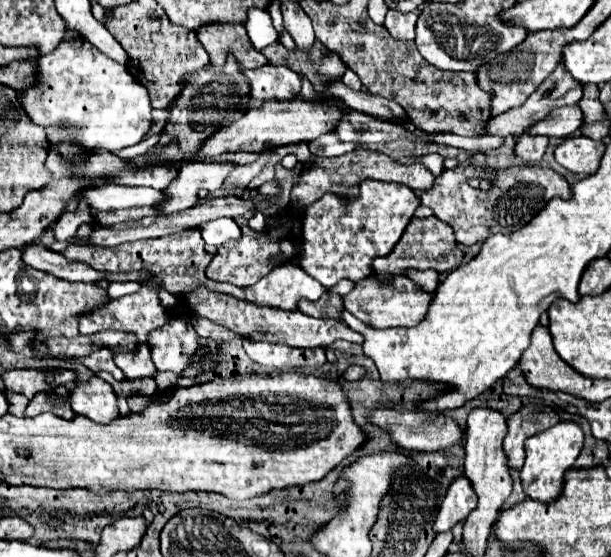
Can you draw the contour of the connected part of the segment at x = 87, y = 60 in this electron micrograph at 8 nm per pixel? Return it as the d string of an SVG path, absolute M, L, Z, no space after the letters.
M86 39L64 41L44 57L38 57L36 83L22 95L28 117L46 129L50 143L74 141L86 149L120 151L138 145L150 133L152 103L128 67L102 55Z

